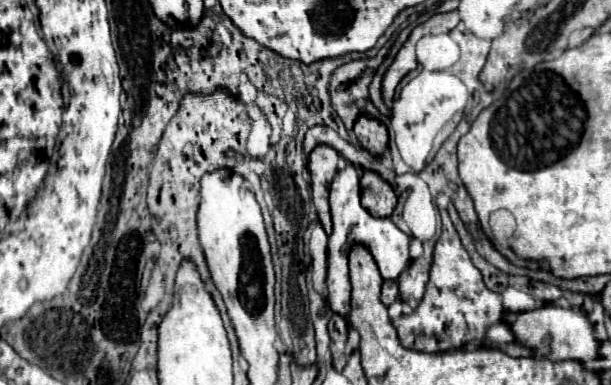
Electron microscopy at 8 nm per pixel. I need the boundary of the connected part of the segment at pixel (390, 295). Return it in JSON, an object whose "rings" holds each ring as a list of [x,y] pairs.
{"rings":[[[386,280],[382,284],[382,304],[390,306],[398,300],[398,284],[394,280]]]}

